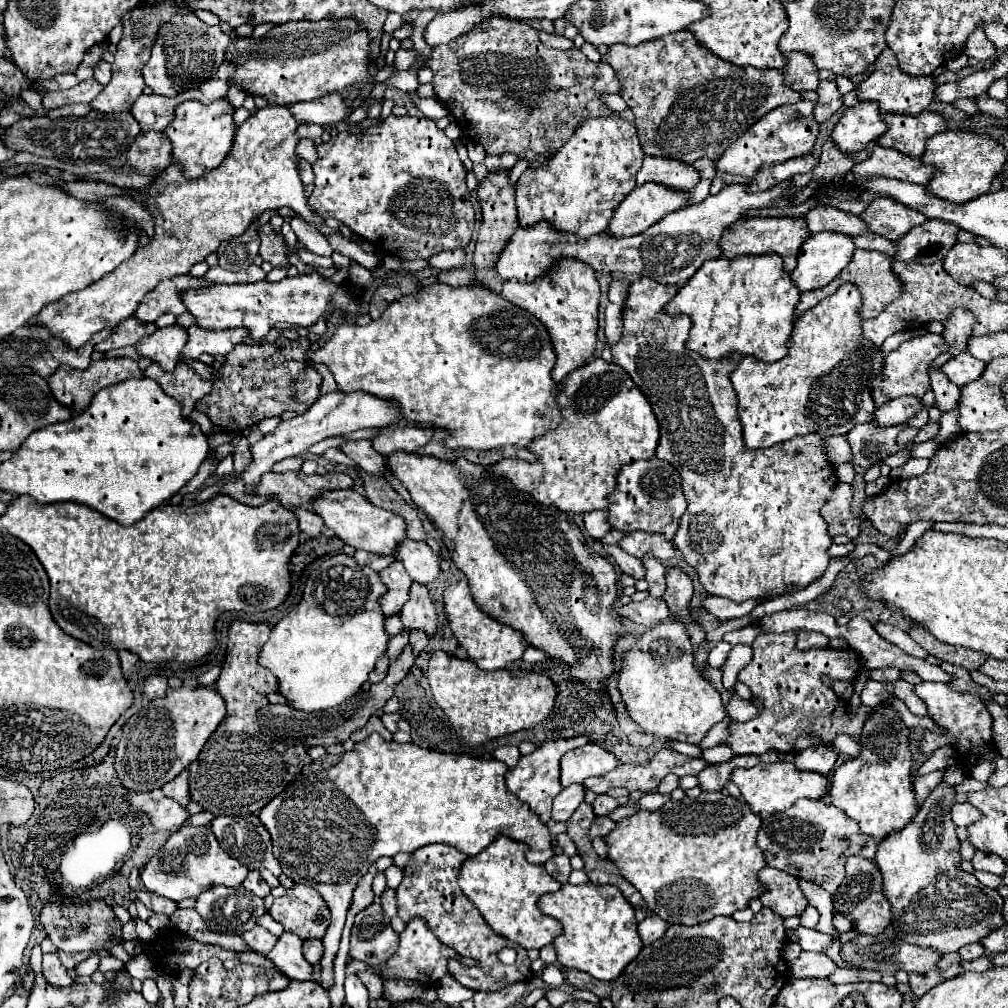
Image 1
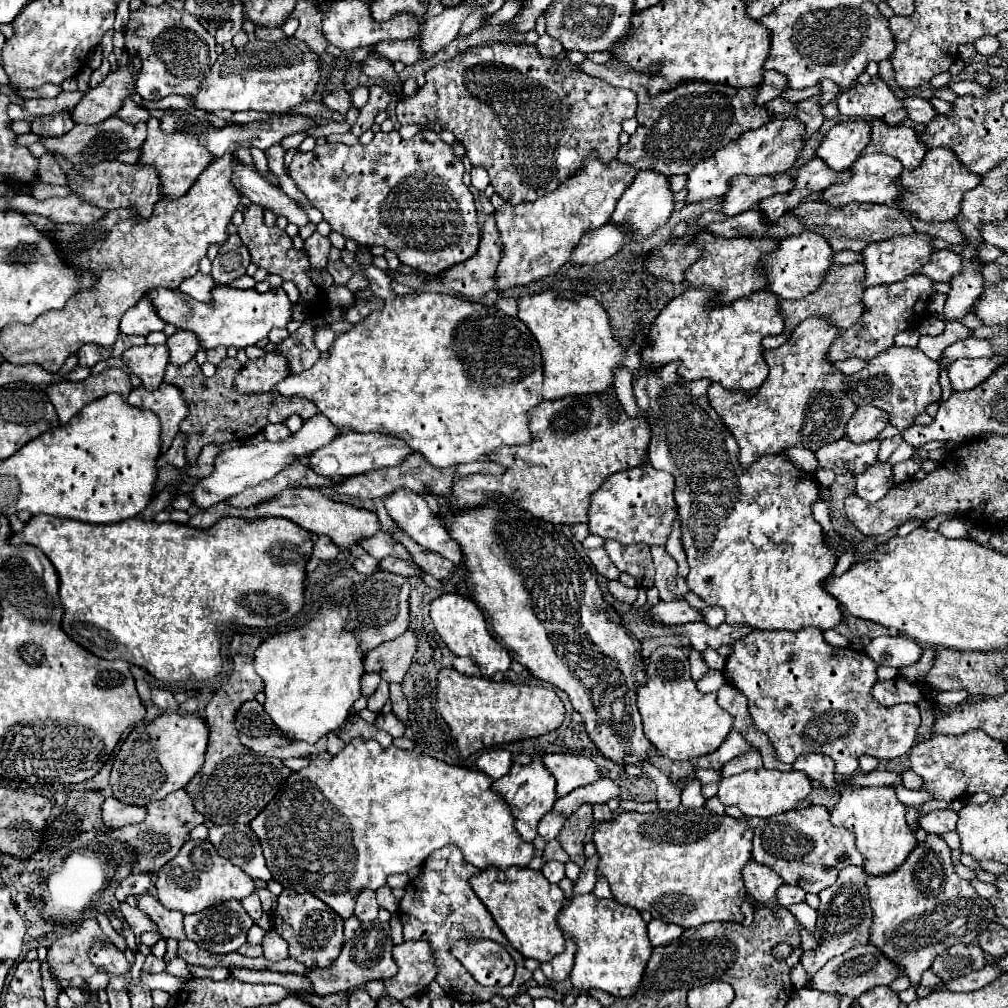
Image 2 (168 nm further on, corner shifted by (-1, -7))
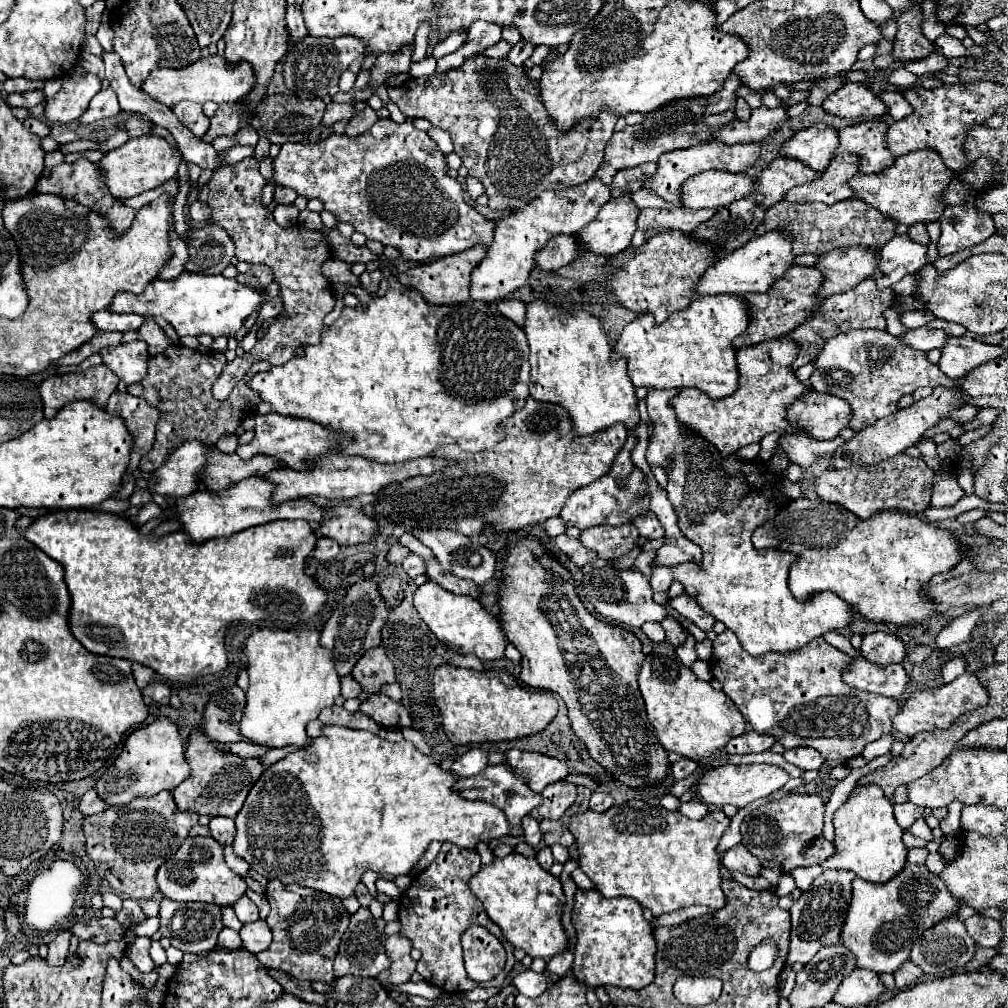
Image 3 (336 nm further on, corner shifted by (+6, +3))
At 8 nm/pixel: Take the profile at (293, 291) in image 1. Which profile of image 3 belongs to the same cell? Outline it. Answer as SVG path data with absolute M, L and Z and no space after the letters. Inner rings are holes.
M184 271L176 281L154 279L154 283L148 283L140 295L118 293L108 309L114 313L138 313L146 317L162 317L174 327L174 331L180 337L184 335L198 337L200 333L208 333L212 337L218 335L228 337L242 327L242 321L262 303L262 299L264 291L240 285L236 279Z

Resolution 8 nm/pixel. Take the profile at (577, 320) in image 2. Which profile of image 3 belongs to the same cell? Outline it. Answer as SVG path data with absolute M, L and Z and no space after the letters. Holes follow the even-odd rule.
M534 301L528 305L524 331L530 345L530 397L564 407L572 419L572 431L576 437L594 435L616 423L622 423L626 427L628 441L616 455L614 465L608 473L610 477L618 479L618 483L624 483L626 475L630 475L630 471L636 467L630 459L630 453L638 443L638 397L634 385L630 383L630 377L626 375L626 361L610 359L612 347L600 327L600 321L586 311L568 313L560 307Z

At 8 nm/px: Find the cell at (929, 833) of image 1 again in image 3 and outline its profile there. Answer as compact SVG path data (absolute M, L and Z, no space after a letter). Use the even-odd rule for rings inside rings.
M908 863L902 873L884 885L856 877L840 941L854 953L858 967L876 973L894 973L908 959L912 943L938 921L956 917L960 903L962 901L946 889L942 879L930 875L924 865Z

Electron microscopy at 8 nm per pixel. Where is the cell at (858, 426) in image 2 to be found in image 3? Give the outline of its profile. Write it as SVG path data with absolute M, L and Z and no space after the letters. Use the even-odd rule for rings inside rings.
M808 391L804 397L800 397L798 401L794 401L790 405L786 419L788 419L792 429L804 431L806 435L810 435L814 439L834 439L838 435L838 431L848 427L850 405L844 399L838 399L834 395L826 395L826 393L818 393L818 391Z

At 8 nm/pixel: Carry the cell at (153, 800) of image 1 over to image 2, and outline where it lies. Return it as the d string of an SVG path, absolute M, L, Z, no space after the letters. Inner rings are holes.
M107 797L101 809L103 809L103 823L107 827L125 827L145 821L145 807L125 805L115 797Z

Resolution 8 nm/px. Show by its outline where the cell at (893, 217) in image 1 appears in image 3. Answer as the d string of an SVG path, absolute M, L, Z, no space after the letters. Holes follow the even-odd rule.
M846 199L834 205L778 201L774 207L766 211L766 217L758 225L756 235L764 235L768 231L782 231L792 237L794 255L802 253L822 255L826 251L846 249L856 245L868 249L880 249L894 237L894 227L896 227L894 221L884 219L882 213L878 213L874 207L866 207L866 203L860 199Z

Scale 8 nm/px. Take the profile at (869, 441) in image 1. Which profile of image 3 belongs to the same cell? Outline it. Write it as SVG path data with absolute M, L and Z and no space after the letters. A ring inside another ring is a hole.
M786 433L780 437L778 447L788 455L788 459L800 467L810 467L818 457L834 455L834 451L844 443L844 439L834 437L830 441L818 441L802 433Z

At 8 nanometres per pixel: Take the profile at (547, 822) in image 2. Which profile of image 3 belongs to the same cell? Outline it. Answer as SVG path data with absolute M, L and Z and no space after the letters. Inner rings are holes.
M526 815L526 817L522 819L522 831L524 831L524 839L526 839L528 845L534 847L534 845L540 843L542 833L540 833L540 829L538 829L538 821L536 821L534 817Z

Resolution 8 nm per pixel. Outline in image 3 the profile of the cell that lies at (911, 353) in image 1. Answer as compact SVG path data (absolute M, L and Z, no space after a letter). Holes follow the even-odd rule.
M858 329L826 339L822 351L814 357L810 385L814 391L842 397L850 403L850 429L862 431L874 421L894 413L898 399L914 393L918 387L938 387L944 381L942 371L926 359L926 353L904 347L888 331Z

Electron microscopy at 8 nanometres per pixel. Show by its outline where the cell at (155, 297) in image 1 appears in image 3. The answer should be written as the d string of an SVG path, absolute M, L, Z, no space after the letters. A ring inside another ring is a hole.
M98 311L92 317L94 327L98 327L98 331L130 331L130 329L138 329L144 323L142 315L134 315L134 313L110 313L110 311Z

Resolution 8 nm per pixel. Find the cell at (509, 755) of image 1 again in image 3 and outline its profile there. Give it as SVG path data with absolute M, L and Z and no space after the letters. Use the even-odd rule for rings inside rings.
M472 749L468 751L466 755L462 755L460 759L456 759L450 767L450 773L456 777L456 779L464 779L464 777L470 777L474 773L480 773L484 767L488 765L486 761L486 753L482 749Z

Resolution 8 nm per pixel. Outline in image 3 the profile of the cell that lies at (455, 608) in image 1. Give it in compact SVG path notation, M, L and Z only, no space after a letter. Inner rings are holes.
M426 581L414 593L414 607L416 607L418 615L424 619L424 623L430 627L430 631L442 643L452 647L456 653L462 653L462 655L474 653L480 661L492 661L492 659L500 659L504 655L508 639L506 639L498 619L492 613L488 613L478 603L478 599L454 595L454 593L446 591L444 587L440 587L438 583Z

